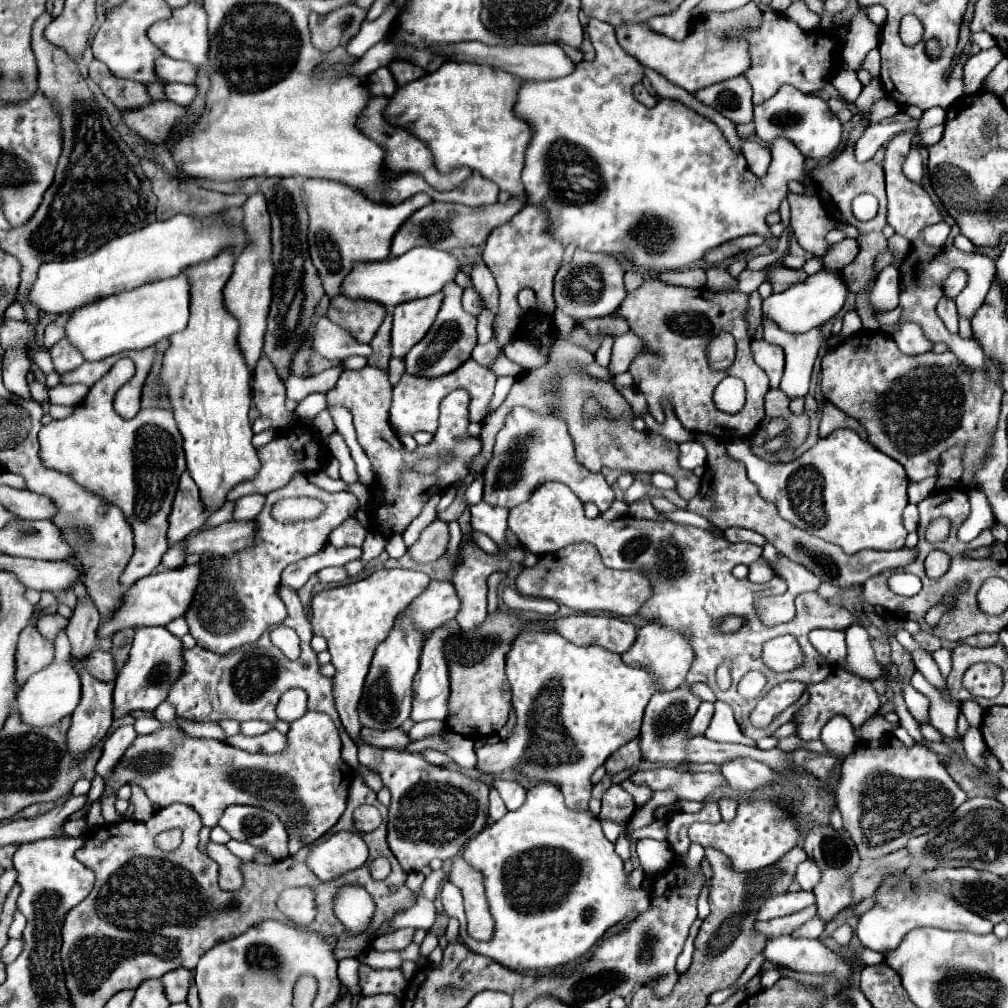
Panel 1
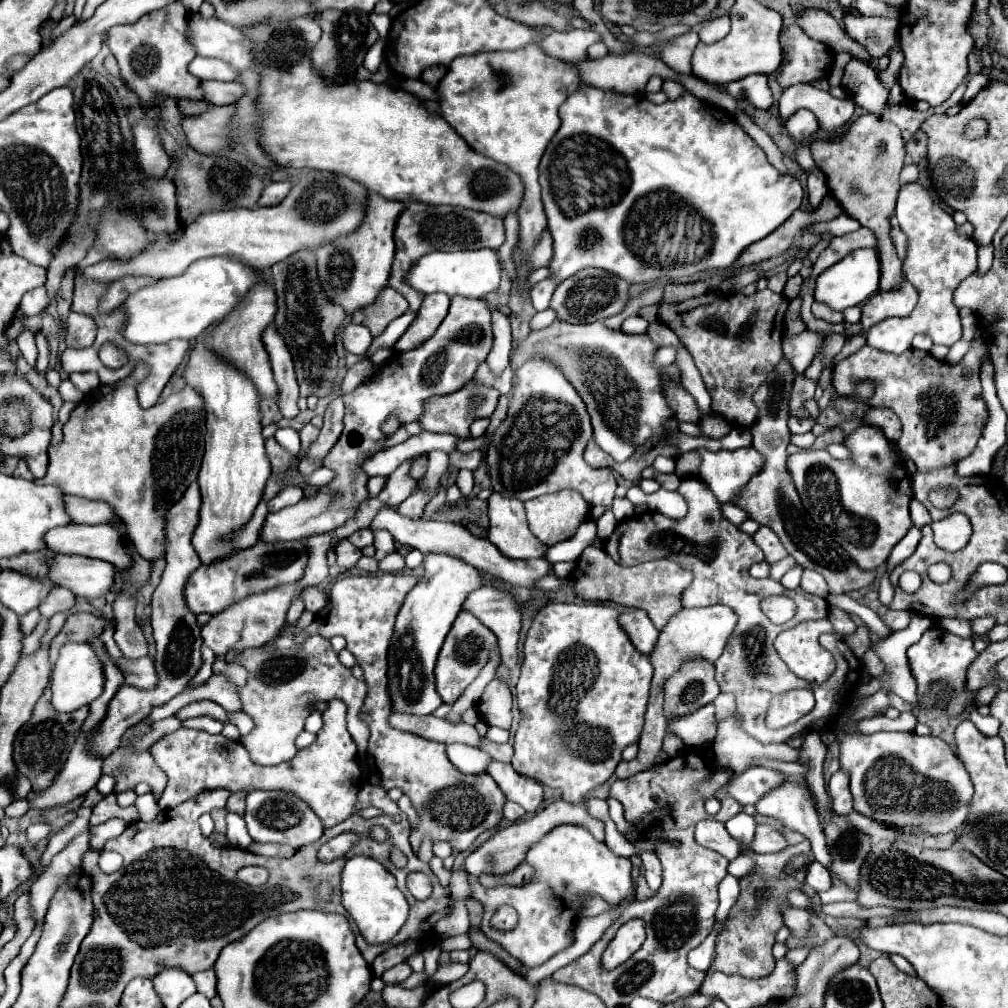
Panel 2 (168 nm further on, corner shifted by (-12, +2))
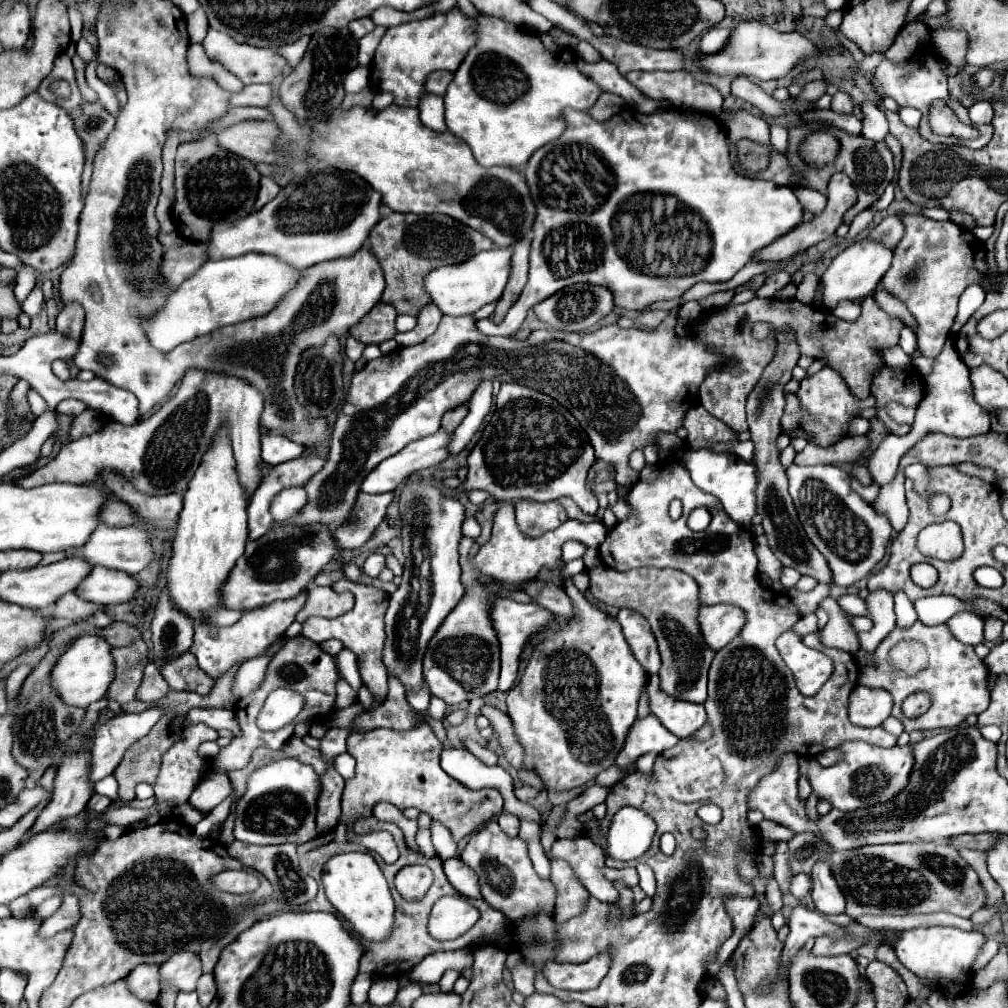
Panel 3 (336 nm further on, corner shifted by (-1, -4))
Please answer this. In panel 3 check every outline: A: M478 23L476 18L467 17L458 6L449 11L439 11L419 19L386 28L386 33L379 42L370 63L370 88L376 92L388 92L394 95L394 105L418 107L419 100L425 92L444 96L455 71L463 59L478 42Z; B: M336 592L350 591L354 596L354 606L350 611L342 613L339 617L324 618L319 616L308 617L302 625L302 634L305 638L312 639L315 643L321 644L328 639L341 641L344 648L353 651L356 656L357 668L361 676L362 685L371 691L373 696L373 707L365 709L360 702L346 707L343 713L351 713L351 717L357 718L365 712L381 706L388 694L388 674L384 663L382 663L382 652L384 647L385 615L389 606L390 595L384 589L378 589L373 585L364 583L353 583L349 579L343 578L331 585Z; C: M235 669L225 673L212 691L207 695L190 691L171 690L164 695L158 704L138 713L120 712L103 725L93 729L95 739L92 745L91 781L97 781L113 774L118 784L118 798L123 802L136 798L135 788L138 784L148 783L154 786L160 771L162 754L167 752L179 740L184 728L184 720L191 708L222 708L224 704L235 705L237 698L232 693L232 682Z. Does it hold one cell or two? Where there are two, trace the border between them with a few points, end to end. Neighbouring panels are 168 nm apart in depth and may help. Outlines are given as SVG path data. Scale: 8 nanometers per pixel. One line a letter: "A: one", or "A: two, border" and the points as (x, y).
A: two, border (453, 74), (445, 69), (433, 70), (423, 83), (426, 91)
B: one
C: two, border (158, 704), (165, 711), (148, 732), (124, 753), (113, 773)

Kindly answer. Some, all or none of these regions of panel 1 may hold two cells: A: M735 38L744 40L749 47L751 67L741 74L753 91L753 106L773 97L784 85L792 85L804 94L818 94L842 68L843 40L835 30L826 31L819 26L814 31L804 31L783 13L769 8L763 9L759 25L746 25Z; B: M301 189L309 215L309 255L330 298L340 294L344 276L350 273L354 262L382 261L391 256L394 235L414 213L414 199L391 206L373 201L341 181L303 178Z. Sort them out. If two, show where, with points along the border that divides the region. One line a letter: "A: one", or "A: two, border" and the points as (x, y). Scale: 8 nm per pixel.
A: one
B: one

